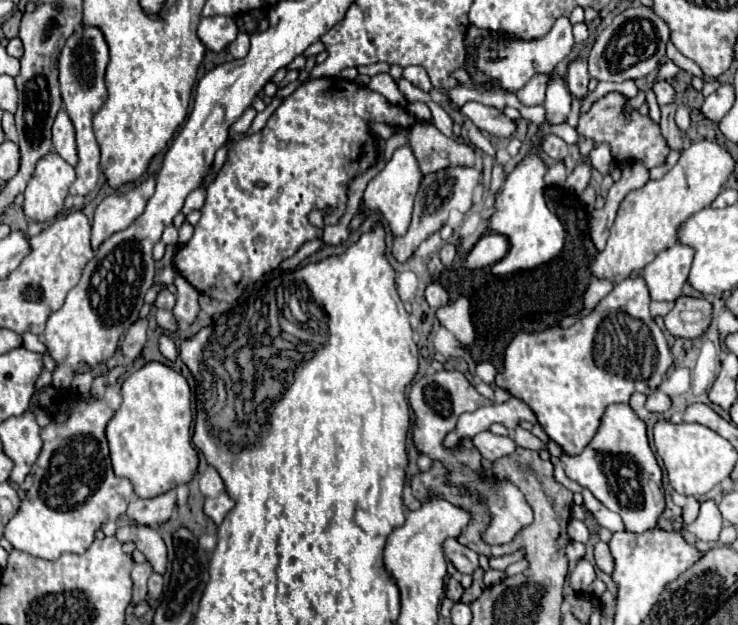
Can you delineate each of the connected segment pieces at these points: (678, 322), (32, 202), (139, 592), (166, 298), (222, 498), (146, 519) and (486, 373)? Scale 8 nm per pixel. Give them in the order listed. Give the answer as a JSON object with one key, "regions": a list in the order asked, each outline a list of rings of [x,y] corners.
{"regions":[[[[680,296],[674,308],[664,316],[666,330],[676,338],[700,338],[712,320],[712,302],[704,296]]],[[[54,150],[40,158],[38,164],[36,164],[36,170],[26,186],[26,192],[24,192],[24,214],[30,222],[50,222],[54,220],[62,208],[64,208],[64,198],[68,196],[68,188],[70,184],[74,182],[76,174],[74,174],[74,168],[62,160]]],[[[142,562],[142,564],[134,564],[132,568],[132,580],[134,580],[134,604],[138,604],[140,600],[146,598],[146,580],[152,574],[152,566],[150,562]]],[[[162,290],[162,292],[158,294],[154,306],[156,306],[156,308],[164,308],[164,310],[172,310],[172,308],[174,308],[174,302],[176,302],[174,294],[170,294],[168,290]]],[[[222,492],[222,494],[218,494],[216,498],[206,498],[204,512],[206,512],[216,524],[222,524],[224,516],[234,508],[234,504],[236,504],[236,502],[234,502],[226,492]]],[[[168,490],[160,496],[154,496],[150,500],[146,498],[134,498],[128,506],[128,516],[142,526],[156,526],[170,518],[172,508],[176,504],[176,490]]],[[[486,362],[484,364],[478,364],[476,366],[476,376],[482,378],[486,384],[494,384],[496,368],[492,364],[486,364]]]]}

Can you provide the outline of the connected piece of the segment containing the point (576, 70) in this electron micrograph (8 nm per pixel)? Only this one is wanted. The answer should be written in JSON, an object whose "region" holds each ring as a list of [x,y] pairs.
{"region":[[[576,58],[568,64],[568,72],[566,72],[566,84],[570,88],[570,92],[578,98],[586,98],[588,94],[588,70],[586,70],[586,60]]]}

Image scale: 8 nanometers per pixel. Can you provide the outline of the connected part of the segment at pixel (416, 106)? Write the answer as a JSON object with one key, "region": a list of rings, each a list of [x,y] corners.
{"region":[[[410,102],[406,108],[408,108],[408,112],[410,112],[410,114],[414,114],[416,118],[424,120],[431,120],[432,118],[431,111],[424,102]]]}

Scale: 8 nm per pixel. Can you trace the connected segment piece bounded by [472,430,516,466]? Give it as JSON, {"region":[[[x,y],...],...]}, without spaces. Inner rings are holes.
{"region":[[[488,430],[476,434],[476,436],[472,438],[472,442],[474,442],[476,450],[482,454],[482,458],[486,460],[486,462],[482,462],[484,466],[490,466],[496,458],[506,456],[506,454],[514,452],[514,448],[516,448],[514,440],[510,440],[510,438],[506,438],[506,436],[496,436],[496,434],[488,432]]]}

